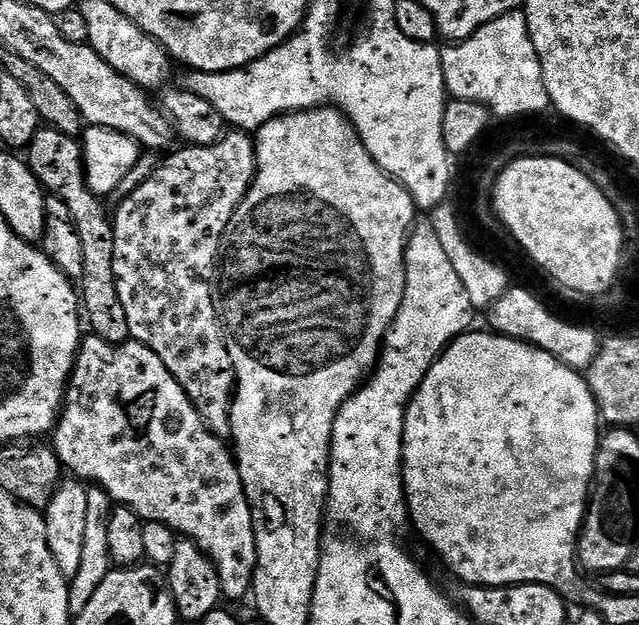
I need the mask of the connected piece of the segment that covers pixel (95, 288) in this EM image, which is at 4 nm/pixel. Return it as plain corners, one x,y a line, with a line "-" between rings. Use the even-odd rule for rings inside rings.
47,125
32,137
25,151
25,162
32,173
54,198
67,204
75,222
84,250
85,269
83,283
89,289
85,291
83,307
98,338
109,344
119,346
128,342
131,336
125,307
117,293
116,279
113,277
113,249
115,248
114,222
102,203
87,184
87,175
83,172
83,148
78,138
70,139
63,131
54,131
-
47,127
47,128
46,128

